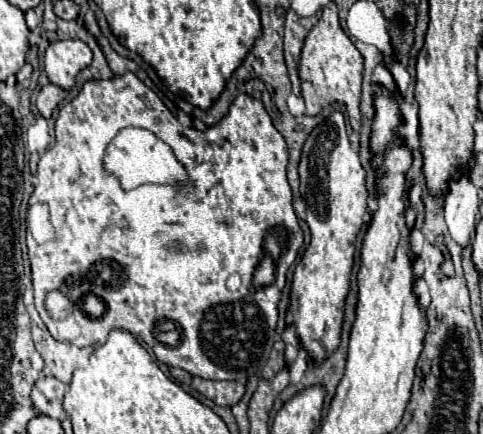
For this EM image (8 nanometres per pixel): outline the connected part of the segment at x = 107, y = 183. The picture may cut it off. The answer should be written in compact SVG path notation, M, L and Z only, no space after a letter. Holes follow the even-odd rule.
M133 72L109 80L87 80L81 92L59 108L55 120L55 146L39 160L37 184L29 200L27 250L33 270L35 306L43 322L53 330L53 322L45 310L47 292L55 288L69 290L69 298L75 304L83 300L83 296L95 294L105 302L107 310L101 318L91 318L81 310L81 336L75 340L75 346L99 346L107 340L111 330L123 328L143 340L159 362L179 366L193 376L245 382L251 374L257 374L259 368L263 370L275 342L277 304L285 286L285 274L303 246L303 230L291 204L287 158L289 148L285 138L273 126L263 102L249 94L239 94L227 116L201 132L181 126L161 98ZM103 164L105 170L119 180L123 190L119 190L115 178L103 174ZM191 178L195 178L195 190L187 190L187 198L179 198L171 186L141 186L175 184L179 188L193 188ZM39 204L47 206L49 216L45 214L41 218L35 214L35 206ZM163 234L167 234L167 238L175 238L175 234L179 234L179 238L199 238L207 248L199 252L197 246L187 246L187 254L175 254L175 246L159 246ZM269 238L275 238L279 244L275 278L271 284L257 288L253 284L253 272L267 252L265 242ZM231 274L241 276L237 292L229 292L225 286Z

